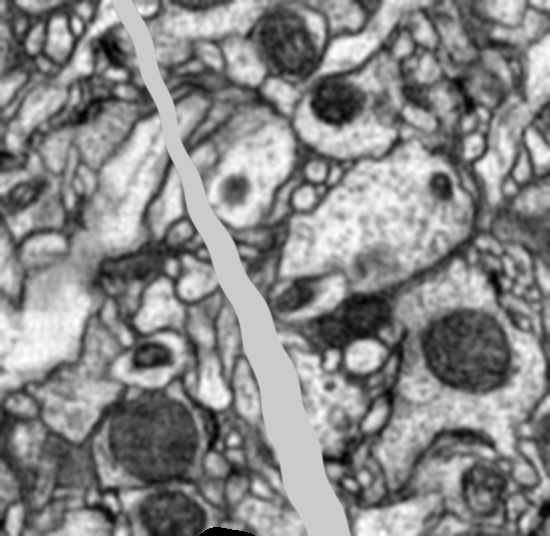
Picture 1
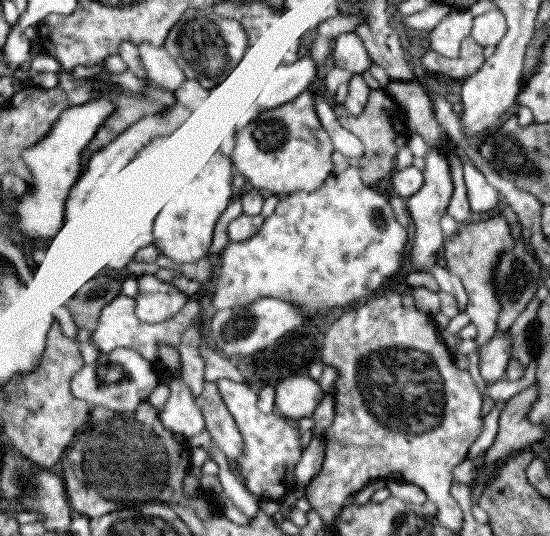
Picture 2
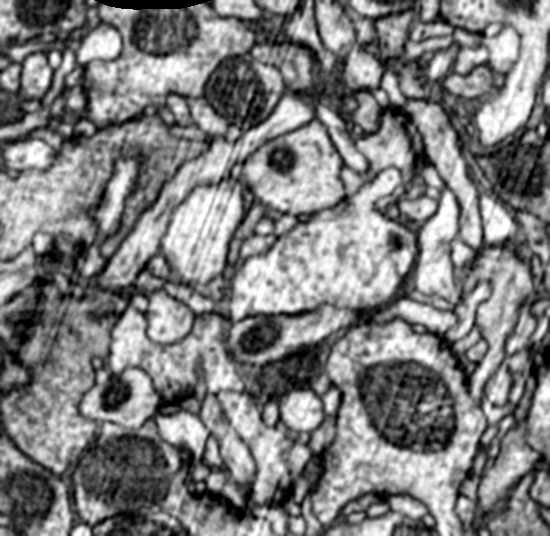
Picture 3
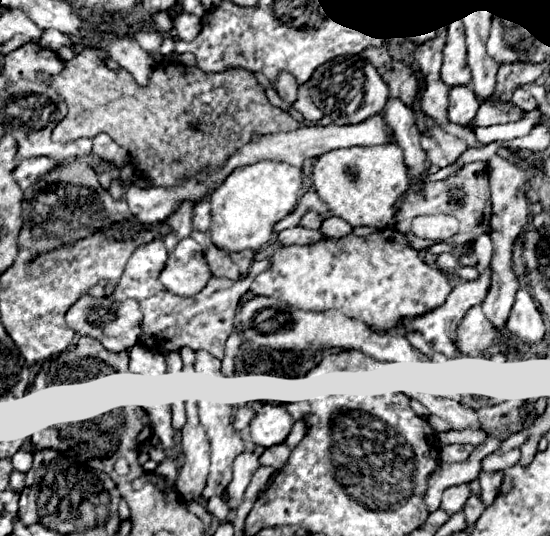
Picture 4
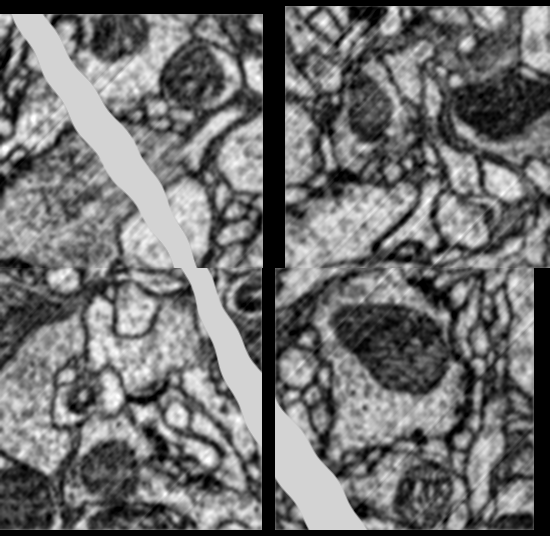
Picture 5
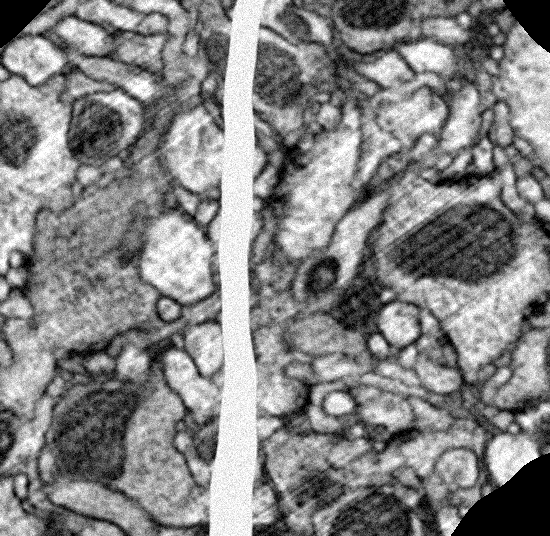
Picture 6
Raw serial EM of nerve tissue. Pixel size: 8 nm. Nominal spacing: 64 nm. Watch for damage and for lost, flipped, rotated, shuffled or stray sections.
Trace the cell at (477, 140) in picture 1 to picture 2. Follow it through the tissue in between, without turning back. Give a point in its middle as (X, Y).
(407, 182)

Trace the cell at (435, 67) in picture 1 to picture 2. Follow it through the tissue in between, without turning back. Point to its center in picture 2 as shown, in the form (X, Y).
(357, 95)

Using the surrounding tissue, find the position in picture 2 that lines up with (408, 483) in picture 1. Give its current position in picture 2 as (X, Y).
(343, 527)

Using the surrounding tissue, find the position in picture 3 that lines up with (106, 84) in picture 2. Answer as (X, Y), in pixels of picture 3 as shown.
(150, 131)

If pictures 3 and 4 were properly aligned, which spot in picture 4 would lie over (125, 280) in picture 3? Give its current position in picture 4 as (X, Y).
(164, 215)

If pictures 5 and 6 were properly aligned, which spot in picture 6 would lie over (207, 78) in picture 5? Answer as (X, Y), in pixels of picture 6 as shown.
(110, 123)

